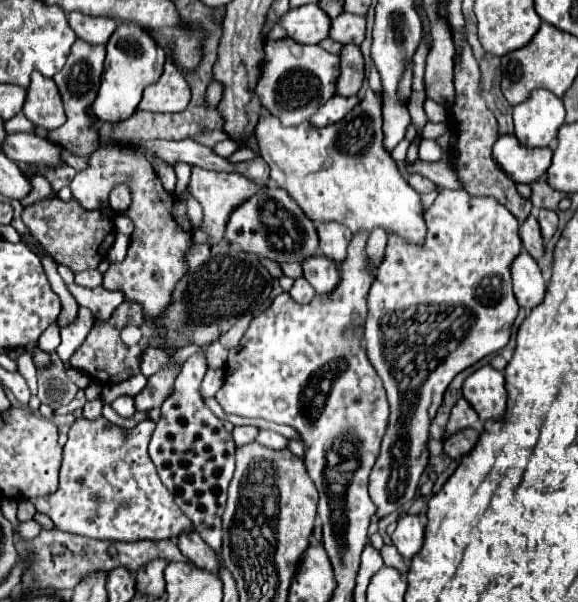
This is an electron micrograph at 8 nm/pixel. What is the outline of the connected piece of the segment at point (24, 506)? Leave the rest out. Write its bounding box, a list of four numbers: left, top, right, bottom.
[17,500,35,522]

